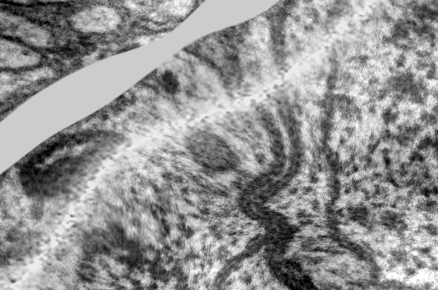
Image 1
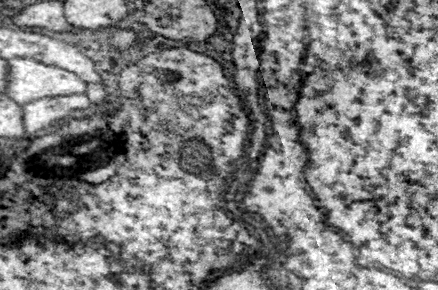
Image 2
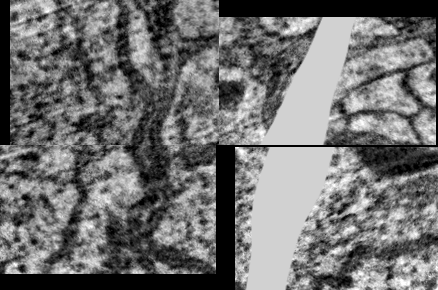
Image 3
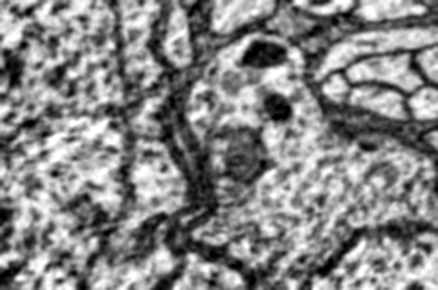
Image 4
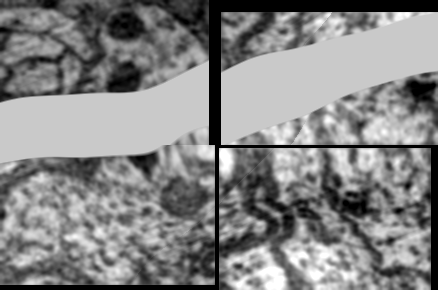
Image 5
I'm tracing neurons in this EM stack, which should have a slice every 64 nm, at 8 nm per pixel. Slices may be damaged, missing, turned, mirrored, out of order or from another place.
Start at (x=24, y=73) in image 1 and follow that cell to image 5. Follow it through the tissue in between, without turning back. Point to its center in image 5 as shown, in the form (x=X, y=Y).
(x=34, y=78)

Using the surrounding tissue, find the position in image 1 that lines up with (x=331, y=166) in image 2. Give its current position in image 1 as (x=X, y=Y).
(x=356, y=198)

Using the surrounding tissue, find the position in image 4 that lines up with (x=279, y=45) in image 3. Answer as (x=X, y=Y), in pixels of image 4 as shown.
(x=319, y=17)

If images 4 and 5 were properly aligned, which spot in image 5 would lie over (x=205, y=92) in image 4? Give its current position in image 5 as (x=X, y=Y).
(x=188, y=55)

